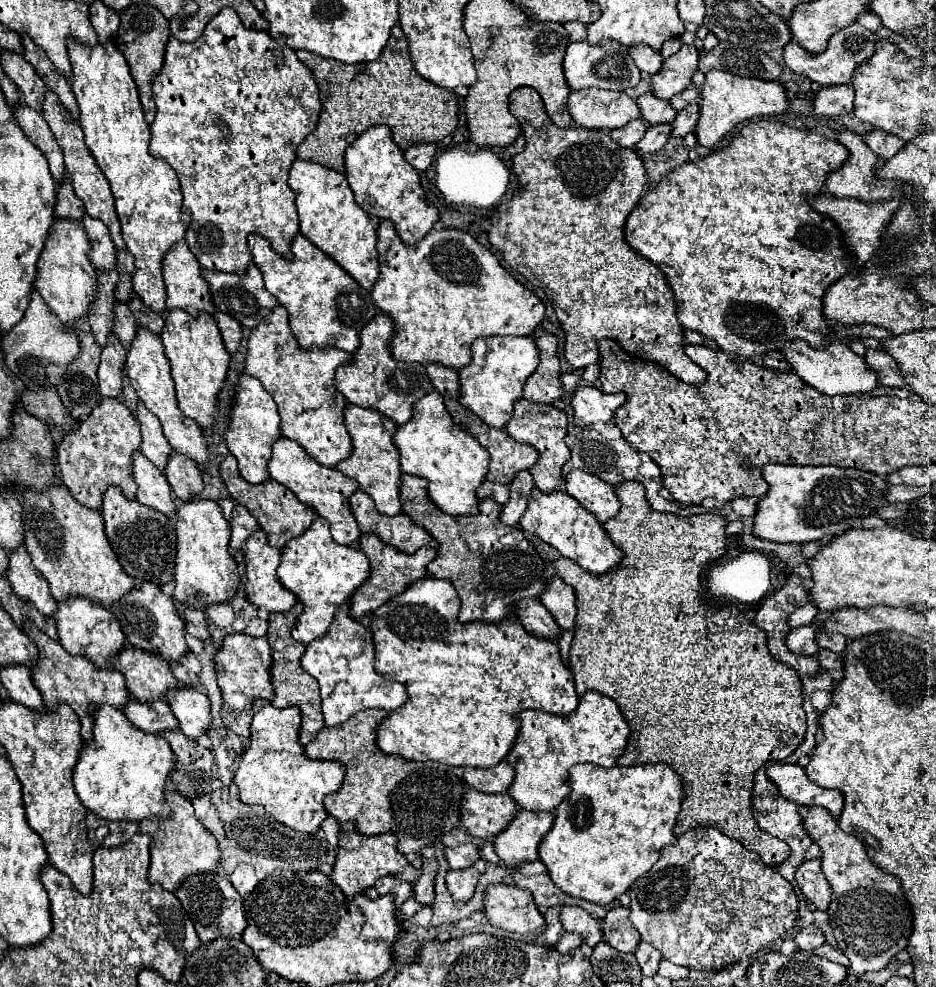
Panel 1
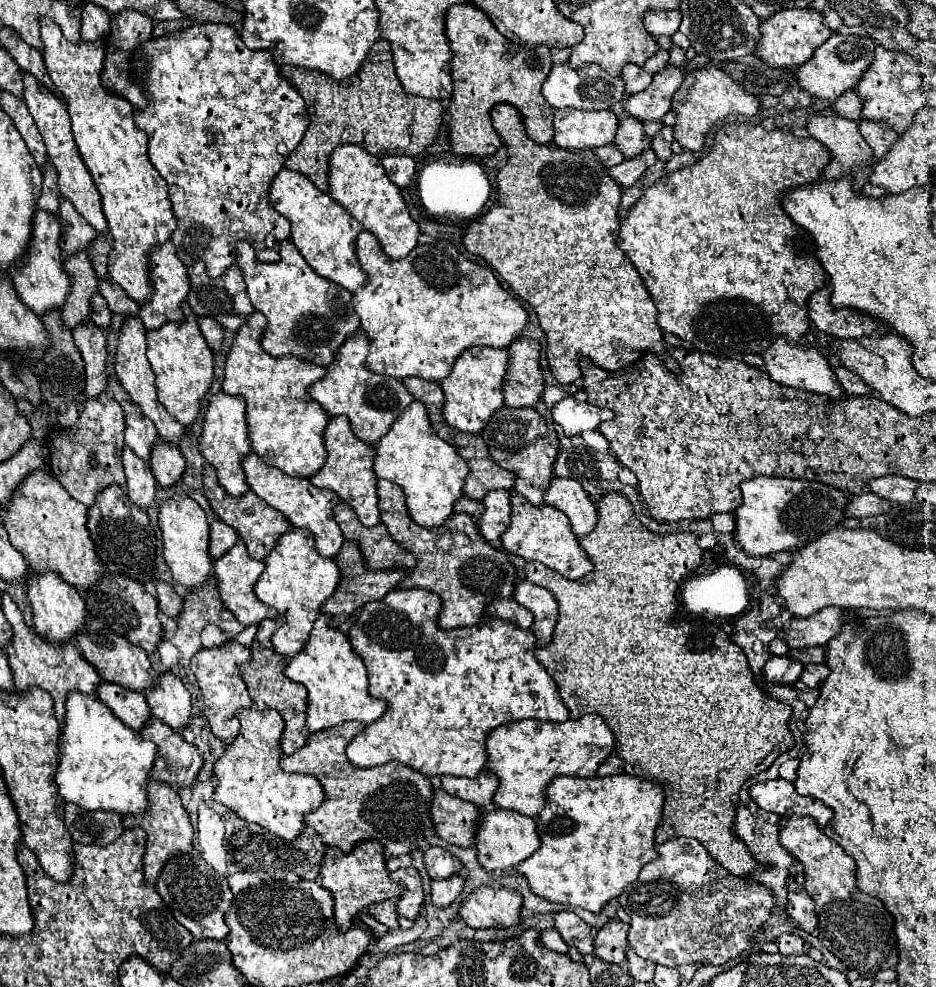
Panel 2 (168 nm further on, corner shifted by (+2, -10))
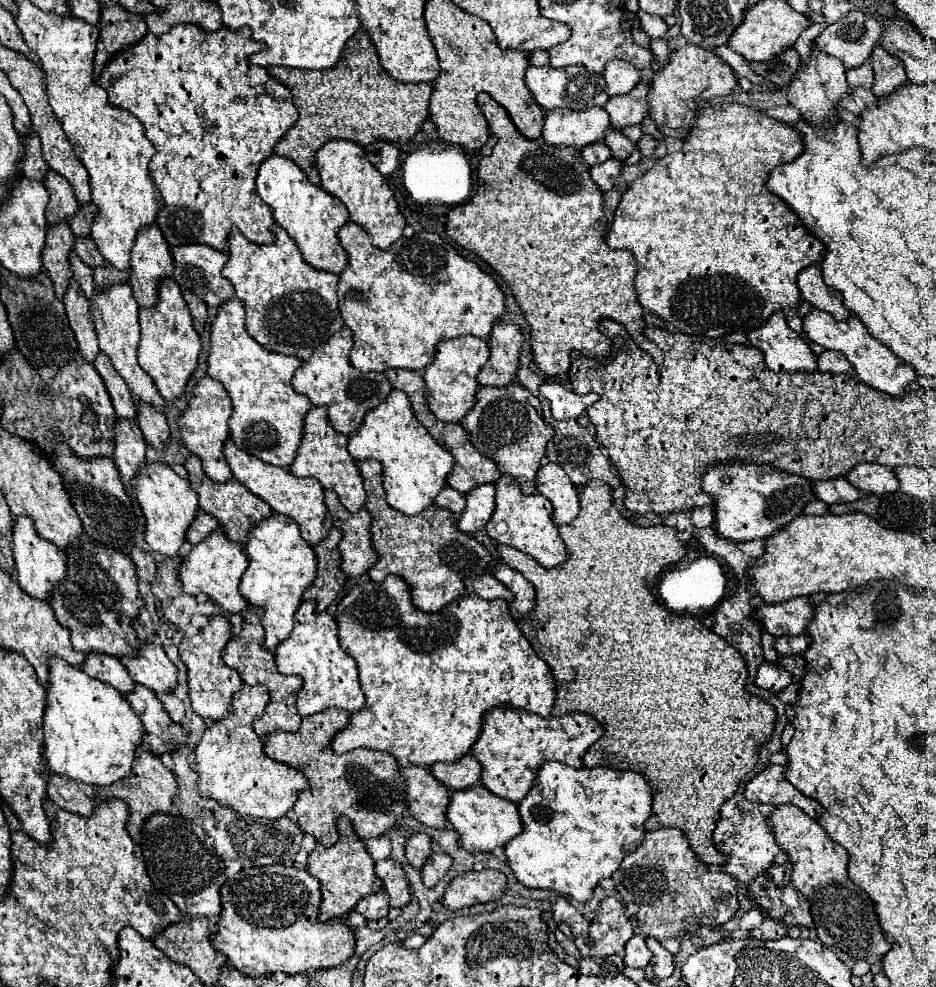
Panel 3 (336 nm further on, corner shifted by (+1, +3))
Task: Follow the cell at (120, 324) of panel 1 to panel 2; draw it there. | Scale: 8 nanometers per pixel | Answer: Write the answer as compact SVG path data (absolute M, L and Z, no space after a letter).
M94 295L94 299L92 299L92 307L94 307L92 321L94 321L100 329L108 331L110 325L112 325L112 311L108 309L108 303L104 301L104 297L102 297L102 295Z

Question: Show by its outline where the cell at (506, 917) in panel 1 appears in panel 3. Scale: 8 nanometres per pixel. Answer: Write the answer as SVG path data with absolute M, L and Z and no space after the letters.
M481 870L481 872L463 872L451 880L441 898L441 904L449 910L459 910L473 906L477 902L485 904L499 900L505 892L505 874L499 870Z

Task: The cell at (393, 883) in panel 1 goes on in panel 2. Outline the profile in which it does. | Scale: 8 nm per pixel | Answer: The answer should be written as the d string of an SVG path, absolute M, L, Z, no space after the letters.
M392 899L378 901L378 903L370 905L368 911L370 911L372 917L376 917L388 929L398 929L398 913L396 913L396 903Z

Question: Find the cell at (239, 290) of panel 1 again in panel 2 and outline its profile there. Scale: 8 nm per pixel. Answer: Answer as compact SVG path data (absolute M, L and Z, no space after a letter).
M198 261L194 267L188 269L188 275L190 275L190 293L188 293L188 305L192 307L194 315L198 317L212 317L216 319L224 329L230 329L230 331L238 331L238 325L242 327L242 323L246 323L246 317L254 313L254 307L248 299L248 293L246 293L246 283L244 283L244 277L242 277L242 271L238 265L232 265L226 275L218 277L218 279L210 279L206 275L206 269L202 265L202 261Z

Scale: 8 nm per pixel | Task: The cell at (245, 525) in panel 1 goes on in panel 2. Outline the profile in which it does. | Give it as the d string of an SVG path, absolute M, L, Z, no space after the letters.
M220 519L210 523L210 557L212 559L222 557L232 545L236 545L236 541L238 541L236 529L222 523Z

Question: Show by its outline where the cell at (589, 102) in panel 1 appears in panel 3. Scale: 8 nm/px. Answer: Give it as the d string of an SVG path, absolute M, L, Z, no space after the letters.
M559 108L547 112L541 138L549 146L583 148L603 140L605 132L607 112L603 112L603 108L587 108L579 112Z

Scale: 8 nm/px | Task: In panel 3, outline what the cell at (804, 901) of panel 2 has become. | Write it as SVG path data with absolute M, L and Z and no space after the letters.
M773 864L769 870L759 874L749 886L747 896L753 906L761 908L769 918L783 926L813 926L807 900L791 884L791 864Z

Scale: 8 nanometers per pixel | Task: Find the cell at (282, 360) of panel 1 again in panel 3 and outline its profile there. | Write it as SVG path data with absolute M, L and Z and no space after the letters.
M229 298L219 306L219 312L211 322L207 374L219 380L231 398L233 412L229 418L229 440L267 464L287 468L295 458L303 434L303 416L311 410L307 396L301 396L291 388L291 376L301 360L265 352L261 344L255 344L255 340L247 336L243 320L245 312L239 300Z

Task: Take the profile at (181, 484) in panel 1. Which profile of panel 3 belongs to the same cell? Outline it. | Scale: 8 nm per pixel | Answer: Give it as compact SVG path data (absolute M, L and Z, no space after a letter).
M137 402L137 424L145 436L145 440L155 448L155 450L165 450L167 448L167 438L169 438L169 428L165 422L165 416L159 408L147 404L147 402Z

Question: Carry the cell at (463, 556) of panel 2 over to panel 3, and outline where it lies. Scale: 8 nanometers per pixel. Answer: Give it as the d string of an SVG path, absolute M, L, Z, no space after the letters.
M357 460L357 468L363 478L367 492L365 508L371 514L371 542L377 554L377 562L369 568L369 578L383 582L385 576L401 576L409 590L411 602L423 612L439 612L445 604L455 600L463 590L461 574L483 574L489 570L491 554L475 538L459 532L451 512L429 506L419 516L403 516L401 512L391 512L383 500L383 480L379 480L379 462Z

